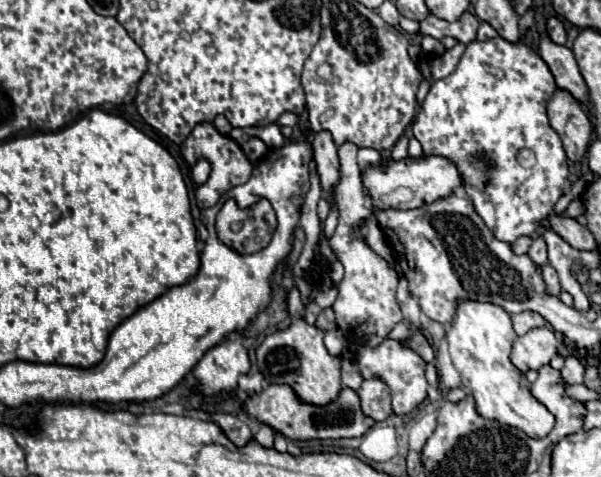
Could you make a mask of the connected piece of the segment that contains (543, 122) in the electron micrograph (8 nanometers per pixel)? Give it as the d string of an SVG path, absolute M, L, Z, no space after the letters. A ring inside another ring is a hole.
M500 36L486 42L470 42L462 54L458 68L448 78L436 80L414 118L412 132L422 144L424 154L438 154L456 162L464 190L492 234L502 242L514 242L520 236L532 236L540 222L554 212L554 204L564 192L568 178L568 158L560 136L550 126L546 104L556 90L556 82L548 64L524 42L508 42ZM522 150L534 152L534 166L524 168L518 160Z

